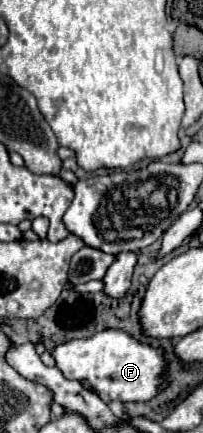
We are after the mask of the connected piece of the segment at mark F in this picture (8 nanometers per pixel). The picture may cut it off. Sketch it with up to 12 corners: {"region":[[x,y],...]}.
{"region":[[121,330],[57,344],[55,366],[107,404],[151,400],[163,352]]}

